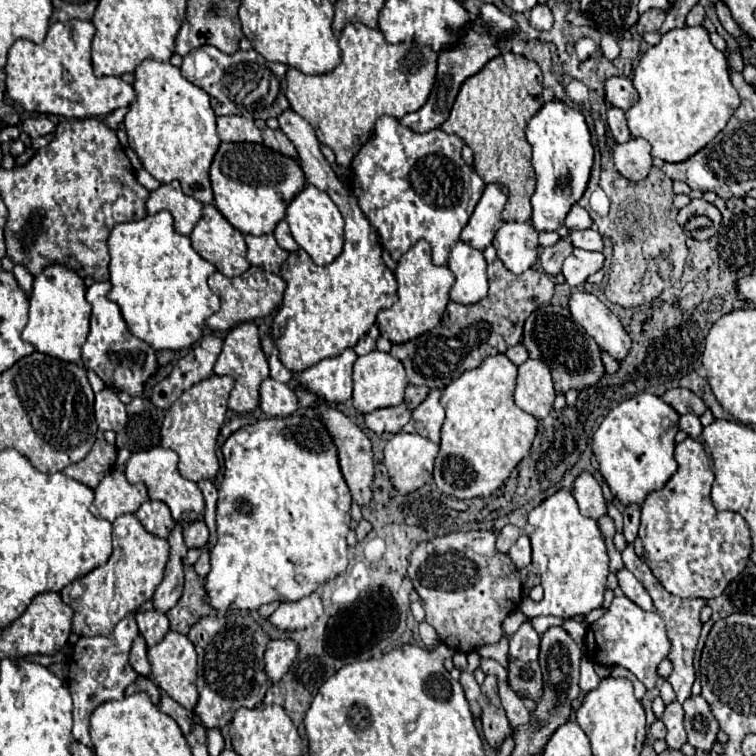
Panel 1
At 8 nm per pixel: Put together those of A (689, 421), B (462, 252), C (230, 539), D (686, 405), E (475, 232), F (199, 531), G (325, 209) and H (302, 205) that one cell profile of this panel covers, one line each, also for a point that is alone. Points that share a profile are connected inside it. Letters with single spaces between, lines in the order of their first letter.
A
B
C
D
E
F
G H

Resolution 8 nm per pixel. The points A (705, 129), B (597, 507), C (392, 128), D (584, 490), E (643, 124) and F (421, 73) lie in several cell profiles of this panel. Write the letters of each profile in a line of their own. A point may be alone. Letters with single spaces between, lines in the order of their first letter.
A E
B D
C
F

